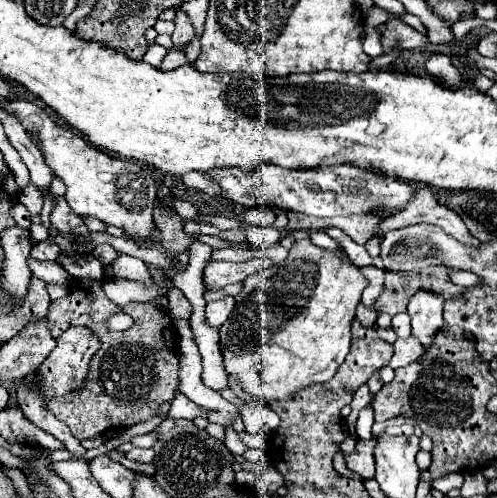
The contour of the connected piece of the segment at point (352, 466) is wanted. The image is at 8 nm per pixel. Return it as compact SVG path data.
M375 438L365 440L365 442L361 440L361 442L357 442L355 452L345 456L345 466L351 472L357 472L365 480L373 478L373 442L375 442Z

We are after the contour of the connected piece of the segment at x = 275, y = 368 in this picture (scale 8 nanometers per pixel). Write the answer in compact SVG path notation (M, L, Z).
M309 238L295 240L283 262L251 274L243 282L243 290L235 296L235 308L227 322L219 328L219 334L227 374L235 374L249 394L263 400L289 398L309 384L333 378L349 354L351 322L355 318L355 308L361 302L361 292L367 288L369 280L349 260L345 250L339 250L341 252L319 248L311 244Z

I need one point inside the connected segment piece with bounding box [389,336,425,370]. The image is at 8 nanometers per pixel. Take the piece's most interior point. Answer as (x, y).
(406, 349)

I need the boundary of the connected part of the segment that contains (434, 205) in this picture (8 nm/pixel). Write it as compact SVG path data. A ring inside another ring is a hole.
M419 188L413 194L413 202L409 202L409 206L405 206L401 212L397 214L389 214L387 218L383 218L381 222L381 230L393 230L393 228L403 228L409 224L417 224L417 222L431 222L441 226L445 232L449 232L455 240L459 240L461 244L467 246L479 246L479 240L467 232L467 226L463 224L461 216L455 214L453 210L445 208L435 194L431 192L431 188Z

